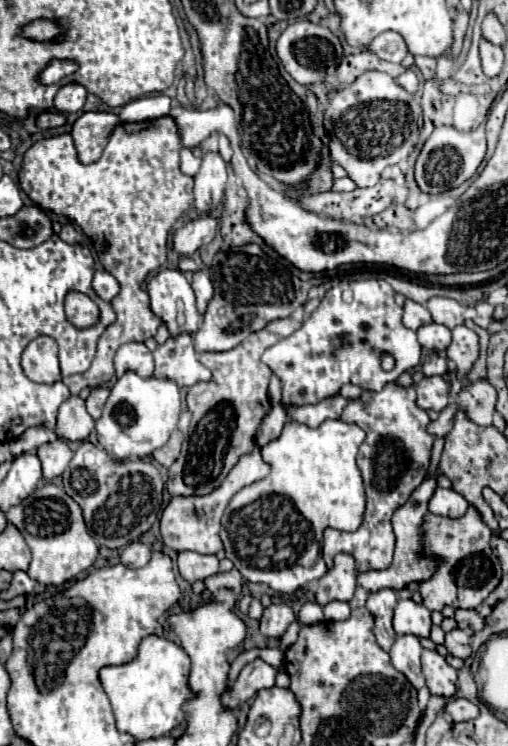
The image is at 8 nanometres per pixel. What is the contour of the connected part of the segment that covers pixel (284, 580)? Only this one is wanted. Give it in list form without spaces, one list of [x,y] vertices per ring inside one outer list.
[[[324,420],[318,428],[308,428],[306,424],[298,422],[286,422],[280,436],[262,448],[262,458],[272,466],[272,472],[254,484],[244,486],[230,500],[222,516],[220,532],[226,558],[234,562],[234,566],[248,582],[262,582],[277,593],[292,596],[310,580],[318,580],[316,576],[310,576],[312,564],[302,564],[302,558],[310,552],[312,556],[316,552],[320,556],[324,528],[330,526],[336,530],[356,530],[362,524],[364,484],[356,466],[356,454],[364,438],[366,432],[362,428],[342,420]]]

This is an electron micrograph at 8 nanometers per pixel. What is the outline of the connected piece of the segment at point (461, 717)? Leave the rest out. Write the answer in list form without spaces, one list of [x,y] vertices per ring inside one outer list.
[[[454,698],[446,704],[446,712],[452,716],[452,722],[464,722],[478,716],[478,706],[466,698]]]

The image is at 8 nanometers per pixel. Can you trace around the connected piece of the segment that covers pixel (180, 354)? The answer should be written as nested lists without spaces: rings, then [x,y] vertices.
[[[188,332],[170,336],[164,344],[160,344],[154,350],[154,360],[154,376],[170,378],[180,388],[192,386],[200,380],[210,380],[210,370],[204,364],[200,364],[192,344],[192,334]]]

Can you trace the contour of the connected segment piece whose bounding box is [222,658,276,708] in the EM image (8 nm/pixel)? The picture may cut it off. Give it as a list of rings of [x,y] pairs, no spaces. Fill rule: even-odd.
[[[256,658],[252,664],[248,664],[240,672],[240,676],[232,684],[232,688],[228,692],[224,692],[222,702],[228,708],[238,708],[240,702],[246,702],[262,688],[272,688],[274,682],[276,682],[276,668],[266,664],[262,658]]]

